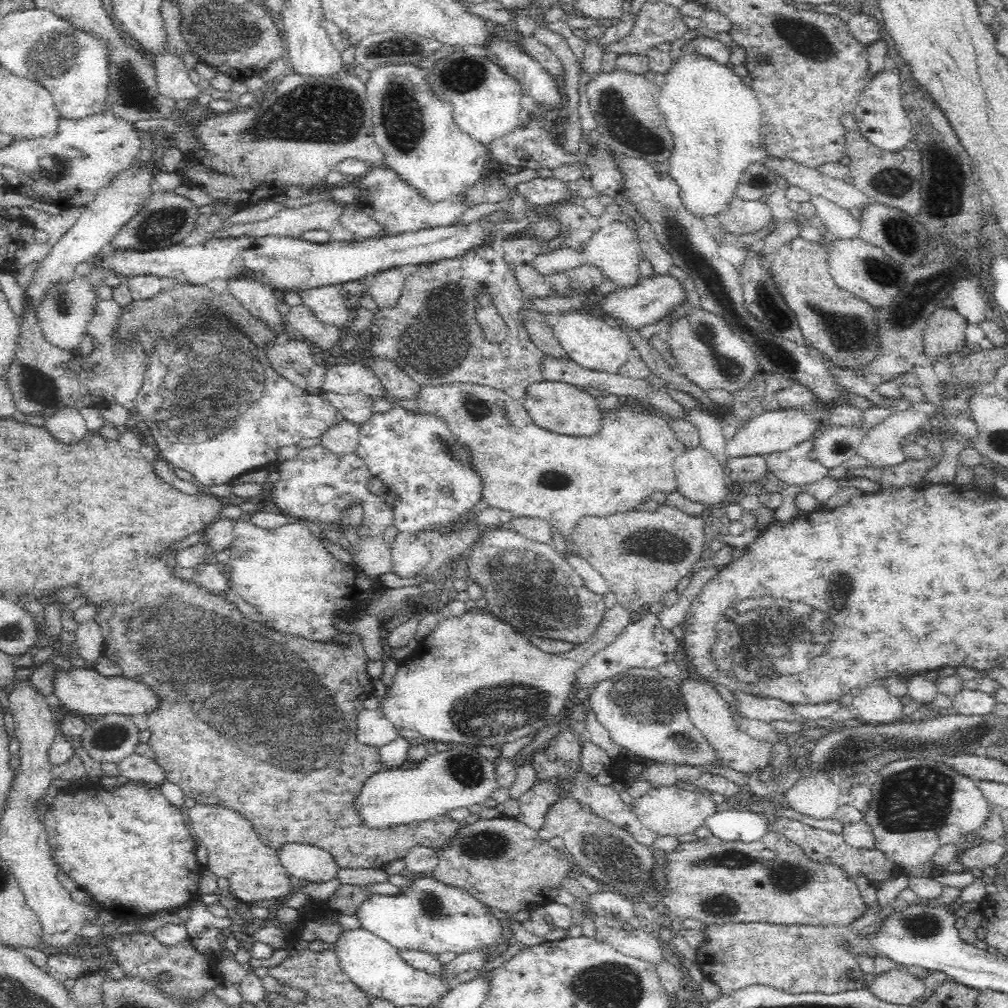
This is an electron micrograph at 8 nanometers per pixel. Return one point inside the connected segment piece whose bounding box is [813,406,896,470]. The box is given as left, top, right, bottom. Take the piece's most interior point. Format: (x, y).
(836, 444)

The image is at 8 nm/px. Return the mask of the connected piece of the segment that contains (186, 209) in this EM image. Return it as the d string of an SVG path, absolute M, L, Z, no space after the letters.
M158 192L153 194L149 204L124 228L118 232L109 248L115 250L136 250L142 252L152 252L152 250L162 250L162 248L172 248L183 244L192 231L196 229L196 220L200 218L200 208L188 198L176 192Z

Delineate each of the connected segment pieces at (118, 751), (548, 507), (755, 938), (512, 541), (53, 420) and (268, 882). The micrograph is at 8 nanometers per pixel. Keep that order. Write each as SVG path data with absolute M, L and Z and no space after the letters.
M112 713L90 722L80 737L80 743L92 760L118 764L135 752L140 732L129 716Z
M448 381L444 384L423 384L419 385L419 389L415 394L417 408L420 408L423 414L439 414L447 420L450 431L464 443L470 447L472 451L472 463L474 468L480 473L480 477L484 479L484 488L482 488L482 501L492 508L499 508L510 511L516 517L541 518L549 525L559 530L564 538L568 538L571 528L581 516L608 516L610 513L626 512L635 509L643 503L643 499L654 494L654 492L666 493L667 495L676 490L676 475L673 468L673 462L676 455L679 455L685 446L680 444L673 435L673 432L666 425L665 418L660 414L656 415L640 415L639 412L631 410L626 403L621 404L619 408L606 412L603 410L604 422L600 432L596 436L566 436L560 433L550 432L548 429L537 426L532 421L528 409L524 407L521 400L516 400L508 395L507 392L495 389L489 386L464 383L464 381Z
M724 923L724 924L711 924L705 926L703 929L703 941L700 947L696 951L696 962L700 965L700 970L705 974L705 977L709 978L714 984L718 986L720 992L731 993L736 989L744 988L748 985L768 985L778 990L789 992L792 994L802 993L824 993L824 994L838 994L839 992L846 992L856 990L856 988L866 987L868 985L870 977L860 969L858 958L853 958L849 952L845 952L843 944L841 942L850 934L849 927L838 927L836 925L831 926L780 926L779 924L768 923Z
M512 528L482 532L464 564L483 590L487 612L528 638L554 638L580 646L600 627L607 612L603 595L588 589L552 543L528 540Z
M75 408L56 410L50 418L45 419L46 429L64 443L79 441L88 432L83 415Z
M197 802L192 808L185 808L184 813L188 814L192 830L205 846L205 870L213 872L217 877L227 878L230 882L230 890L218 889L213 894L198 896L197 902L204 902L209 906L218 903L222 896L242 902L260 902L295 894L290 873L280 863L280 853L262 843L256 829L240 811L219 804Z

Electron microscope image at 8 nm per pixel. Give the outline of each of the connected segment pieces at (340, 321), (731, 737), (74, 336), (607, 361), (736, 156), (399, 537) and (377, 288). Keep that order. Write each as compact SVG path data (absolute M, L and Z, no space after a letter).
M319 286L298 291L298 294L302 297L302 304L324 324L334 325L343 330L349 328L352 314L348 312L344 298L340 297L339 287Z
M690 680L680 681L681 692L692 724L706 737L710 747L716 753L719 764L728 766L742 774L764 772L774 762L774 745L772 741L756 739L742 732L731 717L727 702L710 685Z
M100 257L90 258L90 272L86 276L74 273L70 280L58 281L48 287L39 298L37 304L37 321L43 337L52 346L74 351L82 340L82 334L90 327L90 322L96 316L100 299L98 289L106 284L106 278L112 274L105 268L105 262Z
M574 311L561 313L552 321L553 334L570 355L570 360L590 370L616 373L633 351L627 335L610 325L603 316Z
M689 37L680 40L680 43L674 46L673 62L660 81L658 106L665 116L665 124L672 132L675 141L675 152L670 160L669 175L680 185L681 196L688 211L704 218L704 216L715 216L718 212L724 212L724 208L728 206L728 200L734 198L734 190L740 174L748 169L750 164L766 160L768 153L761 145L761 108L758 97L752 92L751 87L744 85L742 78L729 64L720 64L712 57L698 51L686 51L683 46L685 41L689 41Z
M398 531L390 544L391 572L398 578L414 578L422 572L431 559L424 541L411 532Z
M395 269L374 277L370 295L379 309L396 308L401 288L406 280L405 273L404 269Z

